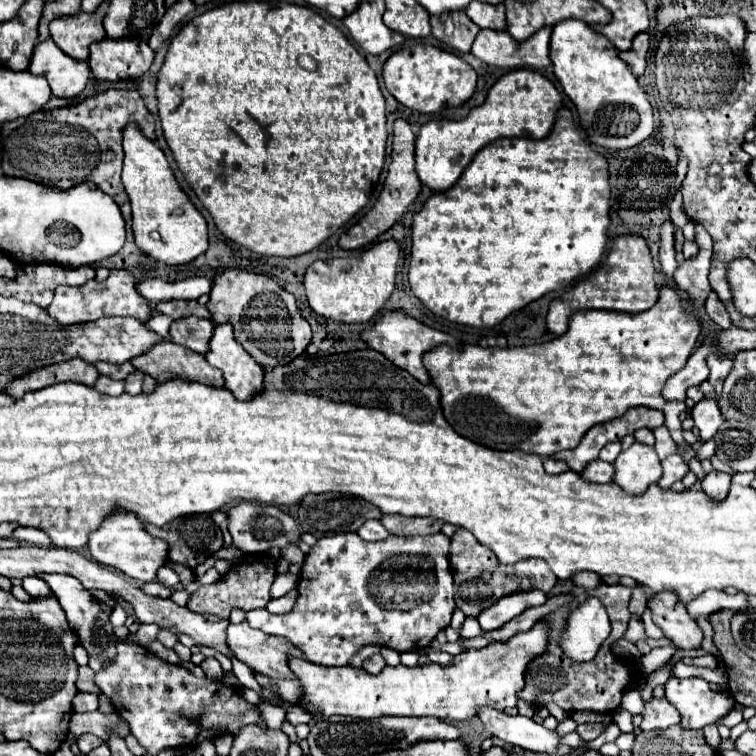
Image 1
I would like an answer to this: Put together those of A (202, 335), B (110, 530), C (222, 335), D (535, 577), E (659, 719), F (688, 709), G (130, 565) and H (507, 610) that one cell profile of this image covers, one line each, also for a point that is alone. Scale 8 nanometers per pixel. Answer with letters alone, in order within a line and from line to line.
A
B G
C
D
E
F
H

